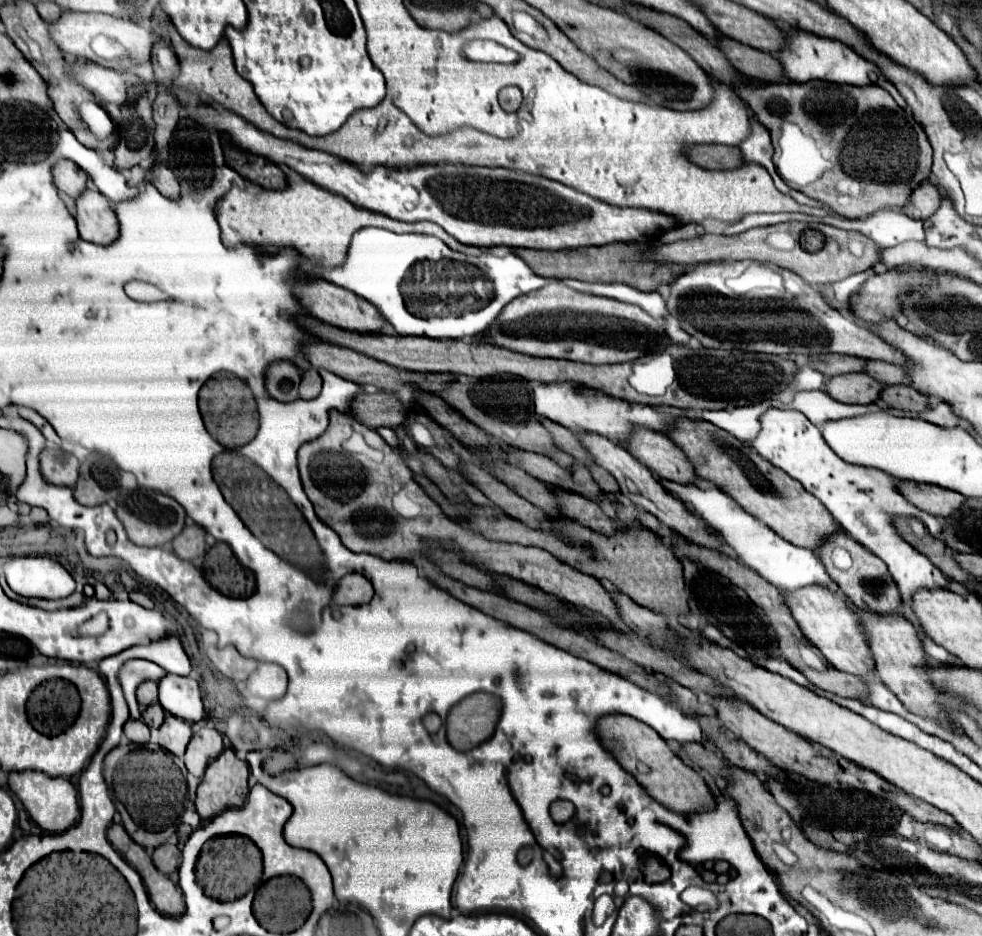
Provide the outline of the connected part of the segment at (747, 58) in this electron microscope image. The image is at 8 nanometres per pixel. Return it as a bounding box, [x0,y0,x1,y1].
[716,35,784,83]

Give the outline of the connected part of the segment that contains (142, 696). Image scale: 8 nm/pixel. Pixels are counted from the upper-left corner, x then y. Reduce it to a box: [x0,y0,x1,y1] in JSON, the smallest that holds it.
[136,681,158,705]

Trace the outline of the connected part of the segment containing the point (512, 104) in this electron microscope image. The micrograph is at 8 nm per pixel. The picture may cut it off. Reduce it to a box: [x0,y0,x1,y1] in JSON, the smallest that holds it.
[498,85,522,111]

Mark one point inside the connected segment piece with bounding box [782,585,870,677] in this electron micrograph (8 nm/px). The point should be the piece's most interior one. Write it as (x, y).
(827, 621)

